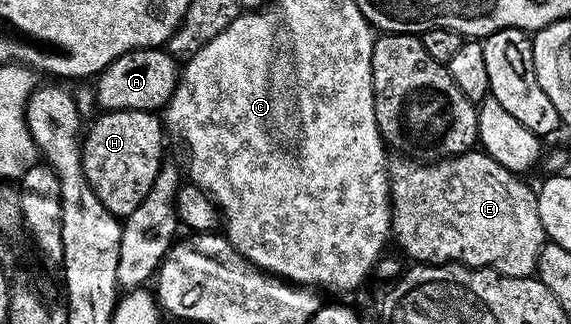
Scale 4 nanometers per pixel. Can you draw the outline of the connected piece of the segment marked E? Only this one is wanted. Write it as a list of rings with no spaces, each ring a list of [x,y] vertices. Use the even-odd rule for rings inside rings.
[[[483,150],[463,152],[446,160],[417,162],[412,158],[396,158],[387,165],[388,191],[392,206],[391,235],[417,265],[464,264],[468,268],[493,268],[510,278],[532,276],[538,254],[546,243],[538,214],[537,193],[523,184],[517,173],[490,158]]]

